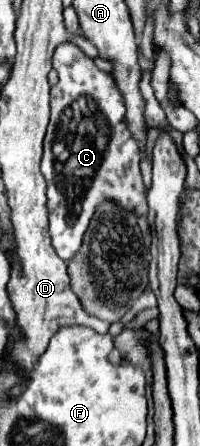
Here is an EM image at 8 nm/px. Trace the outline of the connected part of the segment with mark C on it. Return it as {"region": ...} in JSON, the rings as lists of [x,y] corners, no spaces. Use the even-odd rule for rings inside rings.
{"region":[[[74,43],[58,45],[52,63],[59,81],[50,90],[51,112],[44,139],[42,173],[48,183],[52,247],[68,263],[80,249],[88,223],[100,203],[112,201],[116,207],[132,211],[138,217],[148,213],[148,205],[138,165],[142,149],[128,129],[124,97],[114,77],[100,71]],[[76,103],[84,103],[84,109],[78,109],[80,115],[64,117],[64,111]]]}

